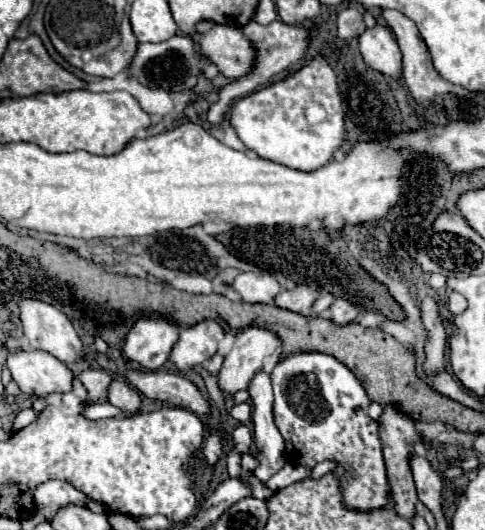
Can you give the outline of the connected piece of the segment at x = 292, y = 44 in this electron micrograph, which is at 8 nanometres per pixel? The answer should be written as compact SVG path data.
M250 20L250 24L244 26L244 34L254 42L254 48L256 48L256 52L258 52L258 56L256 56L256 66L254 66L254 70L252 70L248 76L244 76L244 78L240 78L240 80L234 80L234 82L228 84L224 90L220 90L218 102L212 104L210 110L208 110L208 122L220 124L220 122L224 120L226 112L230 110L230 102L232 102L232 100L242 98L242 96L254 92L256 86L268 82L274 74L278 74L278 72L286 70L288 66L296 64L296 62L306 54L306 50L310 48L312 30L314 30L314 28L290 26L290 24L282 22L282 20L276 20L276 22L268 24L268 26L260 26L260 24L256 24L254 20Z

